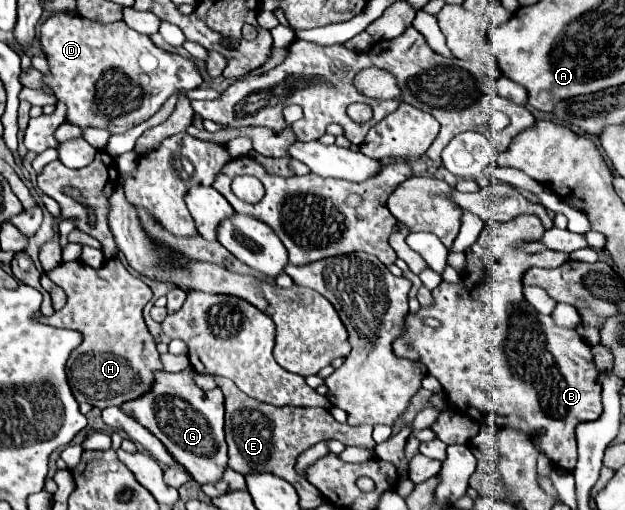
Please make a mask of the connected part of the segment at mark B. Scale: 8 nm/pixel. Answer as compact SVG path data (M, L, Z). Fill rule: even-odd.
M519 215L505 223L489 221L477 243L465 251L469 271L463 275L463 281L459 285L441 281L441 285L433 291L433 303L407 317L407 331L395 339L393 351L397 357L421 361L429 373L439 379L447 403L455 407L455 411L465 413L475 423L495 423L501 429L515 429L523 431L531 439L535 437L541 453L555 467L573 471L577 463L575 425L601 417L601 383L591 345L585 343L575 329L557 327L549 315L537 313L523 299L521 277L529 267L559 267L569 259L569 255L561 251L539 251L527 255L527 251L519 247L519 243L539 241L543 233L545 227L535 215ZM425 317L435 317L441 325L437 329L427 327L423 325Z

